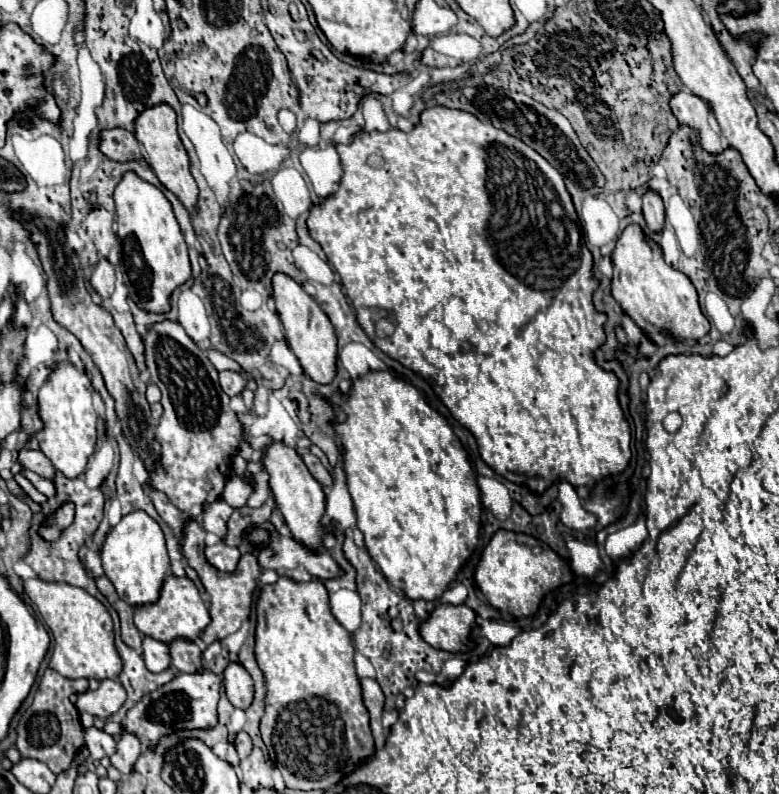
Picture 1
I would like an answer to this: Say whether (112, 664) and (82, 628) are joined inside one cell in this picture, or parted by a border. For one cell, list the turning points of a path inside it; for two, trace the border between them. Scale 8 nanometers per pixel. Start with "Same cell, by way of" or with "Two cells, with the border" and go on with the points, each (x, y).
Same cell, by way of (91, 647)

